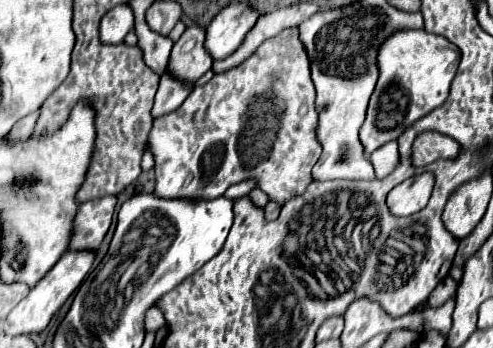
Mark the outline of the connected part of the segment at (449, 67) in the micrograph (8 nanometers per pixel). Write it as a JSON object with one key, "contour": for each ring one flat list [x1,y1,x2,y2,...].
{"contour":[[401,30,385,38,383,48,377,52,379,82,371,96,365,124,359,132,365,156,385,142,397,140,407,126,427,116,447,100,459,60,461,54,449,40,425,30]]}

